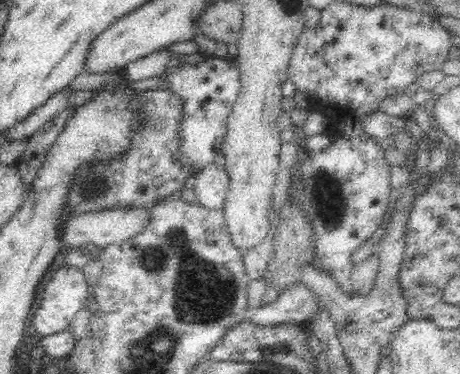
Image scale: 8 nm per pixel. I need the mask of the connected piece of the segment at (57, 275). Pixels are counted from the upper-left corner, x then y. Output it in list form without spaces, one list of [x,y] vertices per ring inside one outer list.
[[[60,265],[52,273],[52,277],[48,279],[48,283],[44,285],[44,293],[42,293],[42,299],[40,299],[40,307],[36,309],[36,313],[31,318],[29,330],[38,338],[67,330],[68,325],[71,325],[74,315],[91,299],[91,295],[92,291],[88,288],[86,280],[84,280],[84,274],[80,272],[80,269]]]

